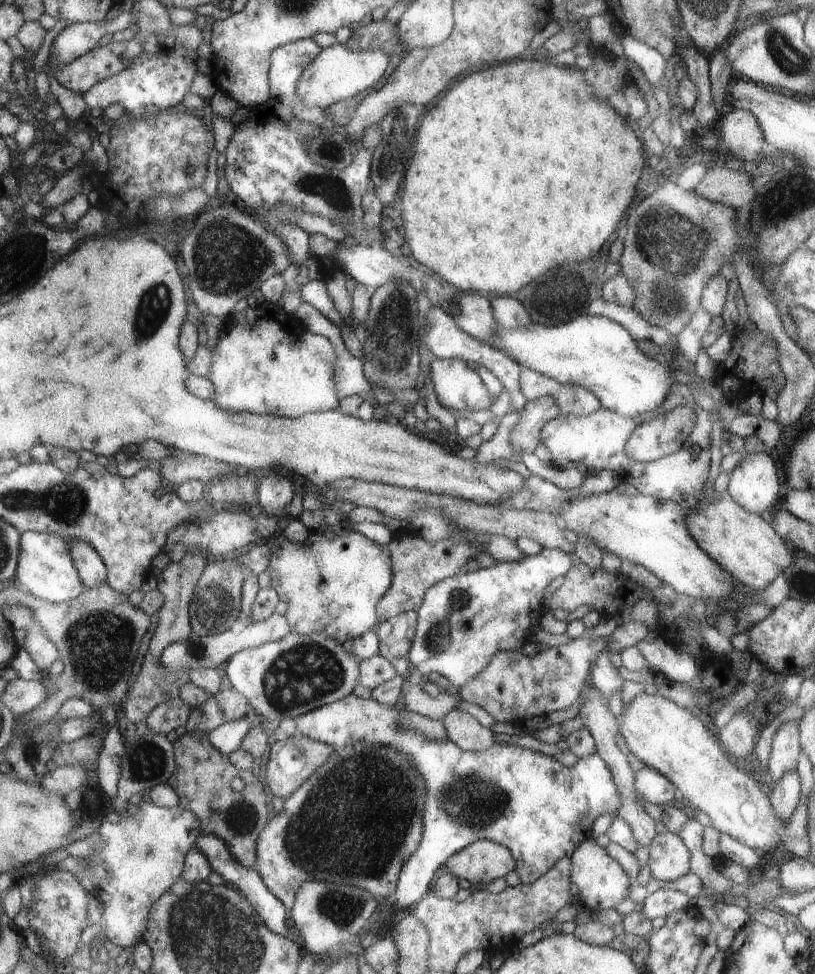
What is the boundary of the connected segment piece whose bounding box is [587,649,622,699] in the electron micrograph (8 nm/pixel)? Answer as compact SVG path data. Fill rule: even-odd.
M607 649L599 652L595 662L591 664L587 679L589 684L597 687L607 699L622 690L622 678L618 675L617 668L611 664L609 655L610 652Z

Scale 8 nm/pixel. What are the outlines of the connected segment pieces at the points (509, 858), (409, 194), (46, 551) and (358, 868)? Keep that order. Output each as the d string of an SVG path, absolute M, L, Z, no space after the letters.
M487 839L472 841L471 846L467 846L467 848L461 849L461 852L454 854L444 867L444 869L451 871L460 879L468 880L471 885L488 884L495 878L503 878L513 868L517 868L517 863L513 862L513 855L510 853L510 850L507 850L506 846Z
M515 60L515 62L503 62L499 66L483 68L483 72L473 72L439 100L437 106L433 106L419 130L415 140L415 154L409 162L407 174L403 178L403 186L399 192L401 200L401 216L405 224L405 238L411 246L411 254L437 272L445 282L457 286L463 292L477 292L477 294L491 294L491 296L503 296L505 292L515 292L527 282L535 280L539 274L551 270L553 266L559 266L563 262L575 260L581 262L589 256L593 256L603 242L609 238L609 234L617 228L617 222L623 218L627 206L631 204L635 196L635 182L639 178L639 172L643 170L643 152L639 142L637 152L637 136L627 128L623 118L607 106L595 100L585 86L585 82L573 78L571 70L549 66L537 60Z
M27 531L22 534L15 581L33 596L54 603L71 601L88 589L79 574L78 567L75 566L68 540L59 535L37 531Z
M357 742L353 746L336 749L335 758L331 758L331 762L327 762L327 766L323 766L323 770L319 770L319 774L315 774L315 778L311 778L311 782L304 782L286 799L282 811L277 812L275 818L272 818L266 828L262 830L257 844L258 862L256 869L259 871L263 882L265 882L265 886L287 907L287 910L293 908L301 886L307 881L315 880L343 882L351 884L351 886L357 886L361 890L367 890L369 894L375 894L375 898L379 898L379 903L383 903L384 899L393 896L395 889L398 888L403 867L414 856L414 852L419 848L419 845L422 844L426 796L427 782L419 774L419 770L417 770L415 762L411 760L411 756L407 756L403 750L397 750L393 746L371 746L367 742Z

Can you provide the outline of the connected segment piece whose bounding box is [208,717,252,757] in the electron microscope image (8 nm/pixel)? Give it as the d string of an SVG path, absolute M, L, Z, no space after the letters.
M243 717L223 723L217 729L208 733L208 735L210 736L211 744L221 754L229 757L230 754L241 748L243 739L249 734L251 728L251 722Z

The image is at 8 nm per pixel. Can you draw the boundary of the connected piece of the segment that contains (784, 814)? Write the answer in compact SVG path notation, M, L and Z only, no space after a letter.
M787 770L774 785L768 786L769 808L779 820L783 820L784 827L795 810L799 794L796 770Z

